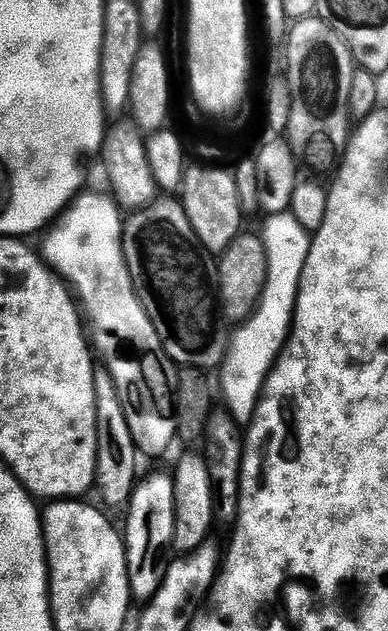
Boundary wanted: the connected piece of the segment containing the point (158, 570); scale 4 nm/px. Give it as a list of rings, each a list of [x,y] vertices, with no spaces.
[[[156,473],[139,482],[132,492],[131,500],[126,505],[128,522],[122,525],[124,550],[128,560],[128,582],[132,592],[132,600],[136,603],[147,603],[158,595],[158,587],[166,579],[166,571],[170,564],[170,556],[174,546],[174,523],[176,508],[174,507],[174,483],[169,474]]]

